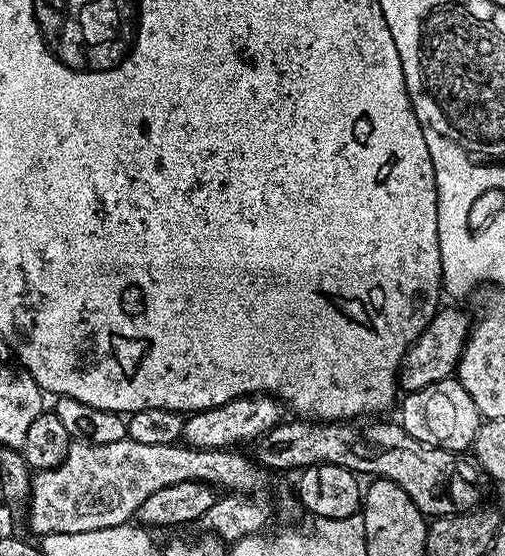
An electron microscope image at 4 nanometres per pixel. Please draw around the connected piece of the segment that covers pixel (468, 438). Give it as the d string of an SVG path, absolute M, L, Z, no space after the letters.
M458 378L442 379L420 391L408 391L402 399L403 408L397 419L409 437L456 453L466 452L472 446L481 416L477 405L473 405L473 397L465 393Z

